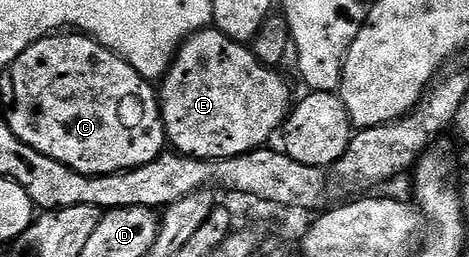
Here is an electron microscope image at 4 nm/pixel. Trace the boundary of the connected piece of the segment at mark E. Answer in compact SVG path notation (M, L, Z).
M205 29L190 36L176 52L168 74L158 87L160 116L164 118L164 133L182 155L192 155L196 159L229 159L235 155L246 155L265 146L272 134L279 132L294 106L292 91L279 70L267 67L258 61L251 46L235 43L221 31Z

